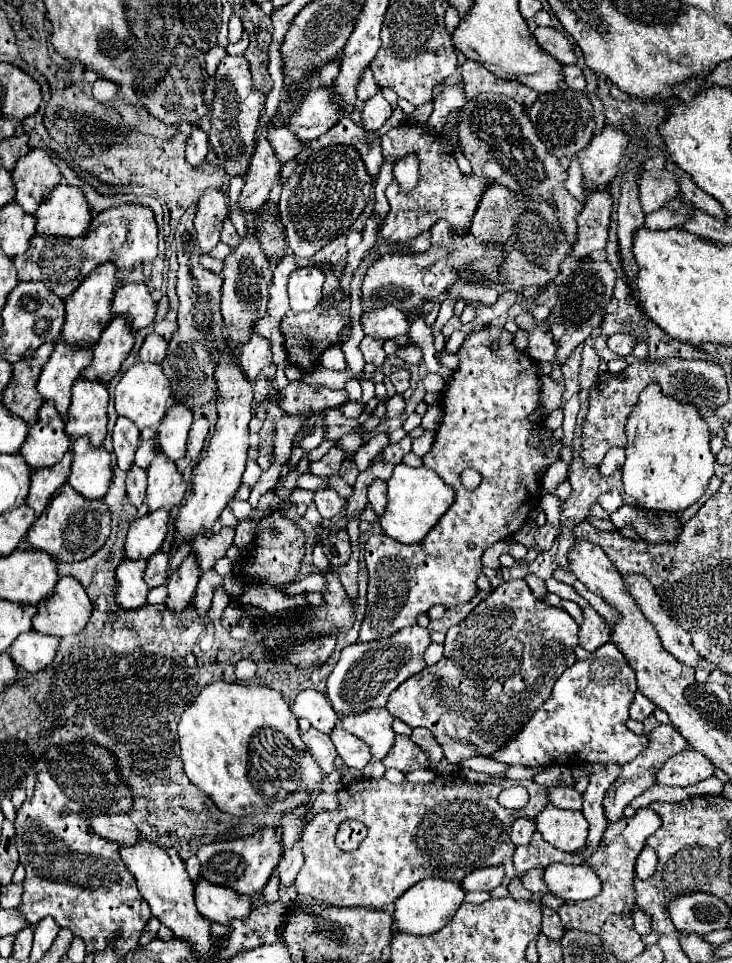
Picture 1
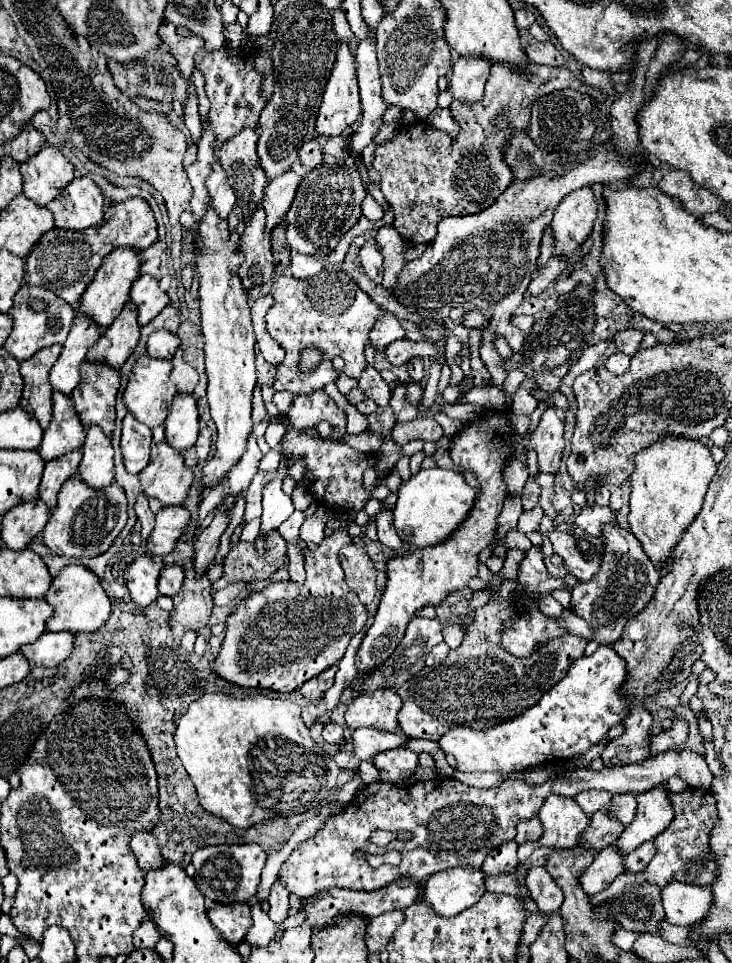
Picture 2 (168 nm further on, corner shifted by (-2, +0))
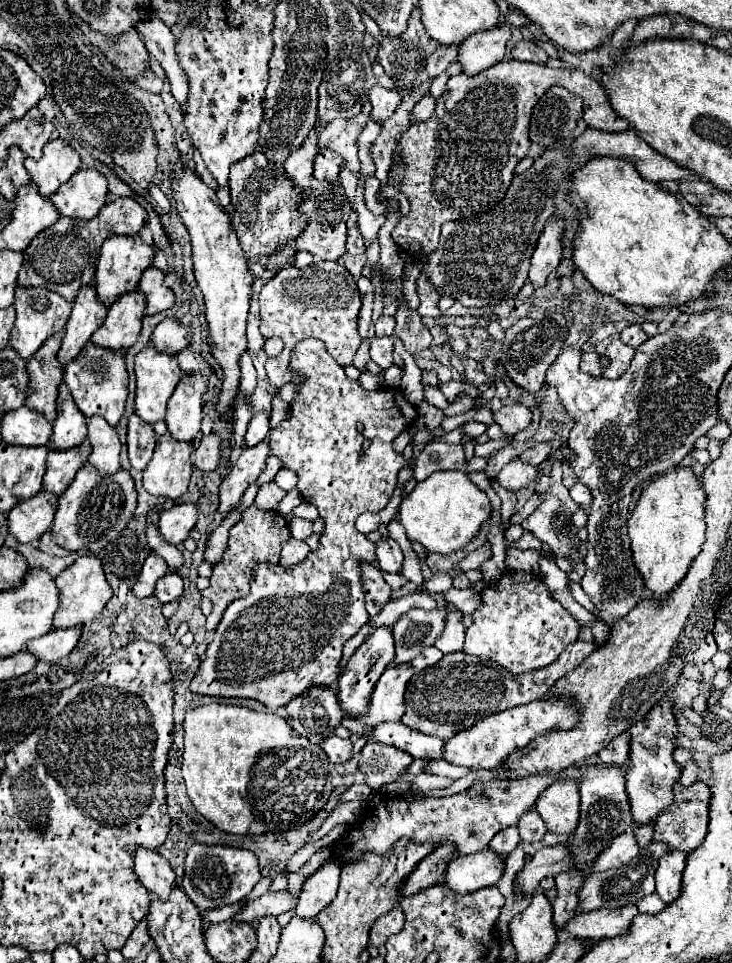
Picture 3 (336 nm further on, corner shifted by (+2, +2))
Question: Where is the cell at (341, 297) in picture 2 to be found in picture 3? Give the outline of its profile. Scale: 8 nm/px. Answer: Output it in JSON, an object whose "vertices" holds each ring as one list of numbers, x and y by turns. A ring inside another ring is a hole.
{"vertices":[[315,261,309,267,283,267,273,279,269,279,261,293,261,333,263,337,281,337,285,349,275,359,267,359,265,369,269,385,279,389,289,383,289,357,297,341,305,337,319,337,329,355,339,365,351,365,361,337,357,333,357,313,361,309,361,297,351,273,337,261]]}

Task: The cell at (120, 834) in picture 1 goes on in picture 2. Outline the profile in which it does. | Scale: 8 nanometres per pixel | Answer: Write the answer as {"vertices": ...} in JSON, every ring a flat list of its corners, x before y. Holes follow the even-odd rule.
{"vertices":[[139,831,131,837,131,851,137,857,137,865,143,871,153,871,153,869,161,869,163,867,163,857,161,857,161,849,157,845,157,839,147,833,147,831]]}

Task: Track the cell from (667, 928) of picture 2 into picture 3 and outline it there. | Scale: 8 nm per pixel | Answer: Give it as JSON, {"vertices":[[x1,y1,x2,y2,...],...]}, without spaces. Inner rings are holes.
{"vertices":[[653,893,653,895,649,895,649,897,643,897,643,899,637,903,637,909,639,909,639,913,659,915,661,909,665,909,665,903,657,897,657,893]]}

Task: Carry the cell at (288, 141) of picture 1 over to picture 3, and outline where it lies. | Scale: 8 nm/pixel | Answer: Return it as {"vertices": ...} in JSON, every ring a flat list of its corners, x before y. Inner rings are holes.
{"vertices":[[321,149,321,153,317,153,313,163,313,177,337,183,337,173,341,167,343,159,337,153,333,153,331,149]]}

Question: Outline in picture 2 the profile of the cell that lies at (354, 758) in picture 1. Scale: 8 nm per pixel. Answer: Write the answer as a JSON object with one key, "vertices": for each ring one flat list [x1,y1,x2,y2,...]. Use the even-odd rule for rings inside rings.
{"vertices":[[355,729,351,733,353,751,359,759,371,761,377,753,405,747,409,737,403,731,377,731,377,729]]}

